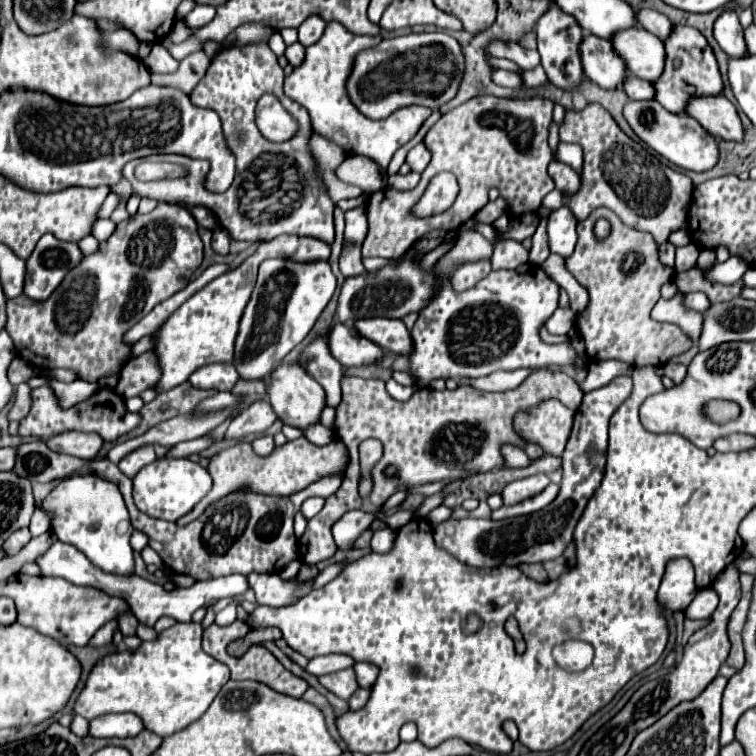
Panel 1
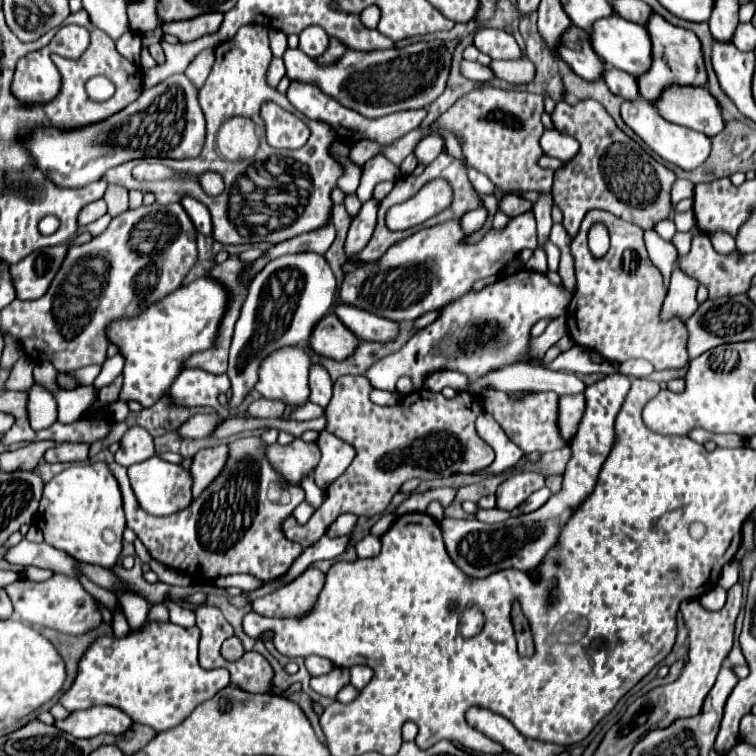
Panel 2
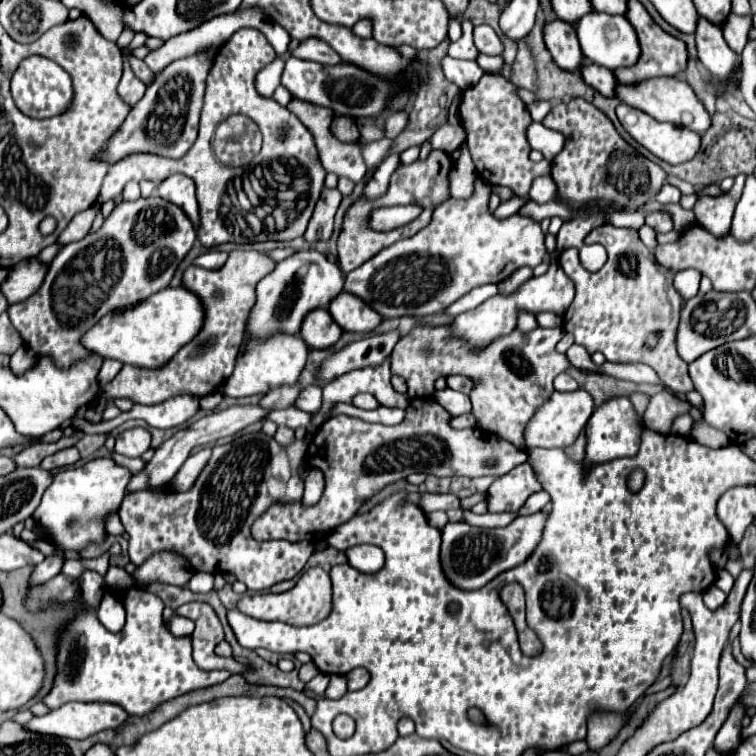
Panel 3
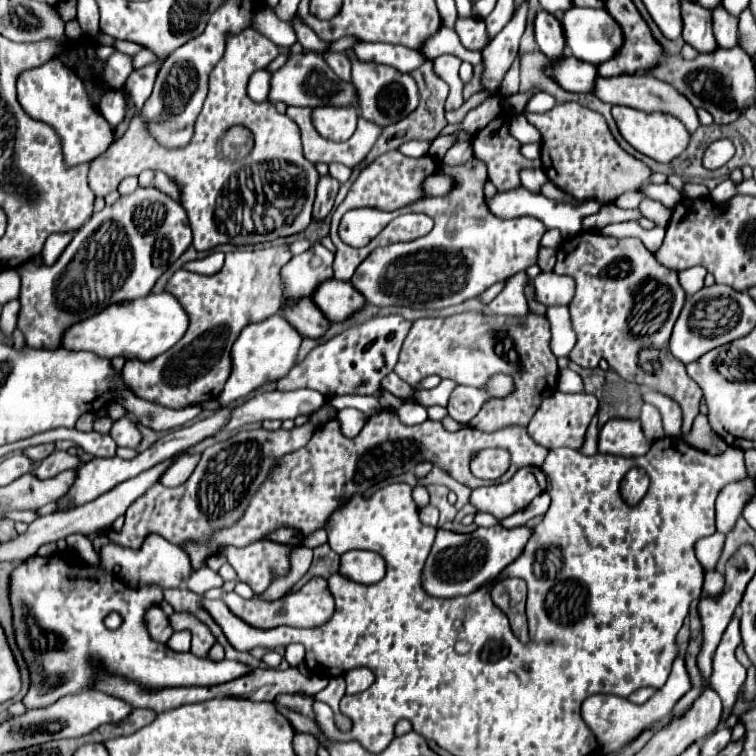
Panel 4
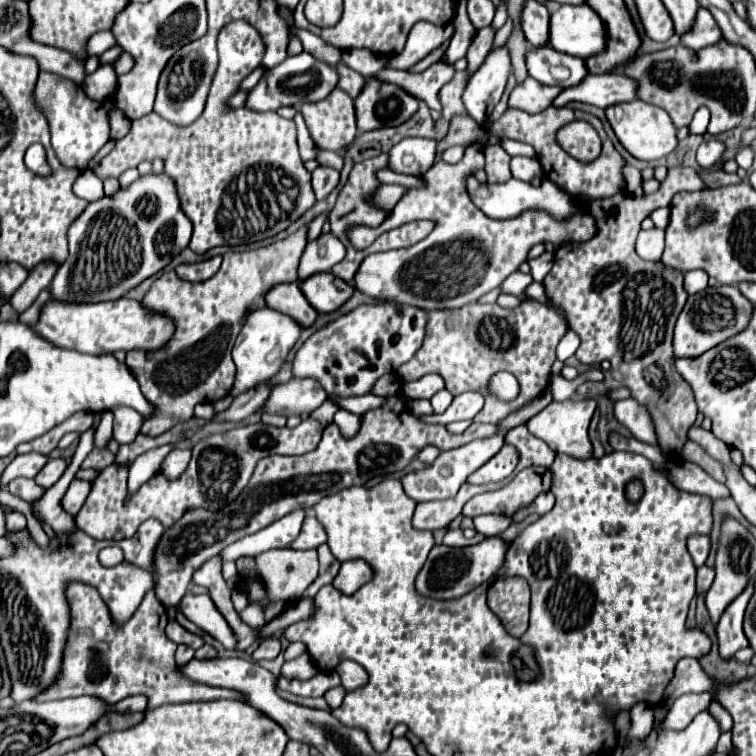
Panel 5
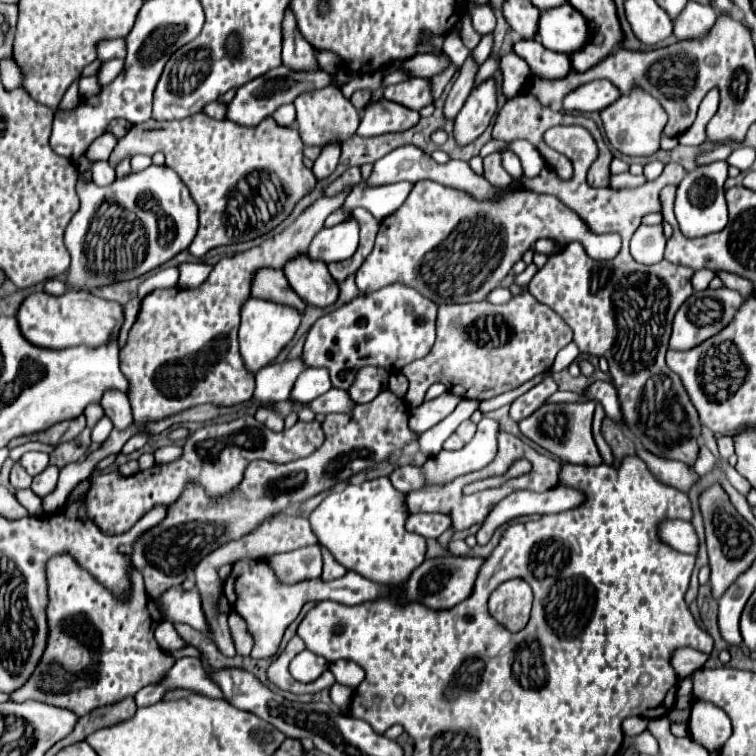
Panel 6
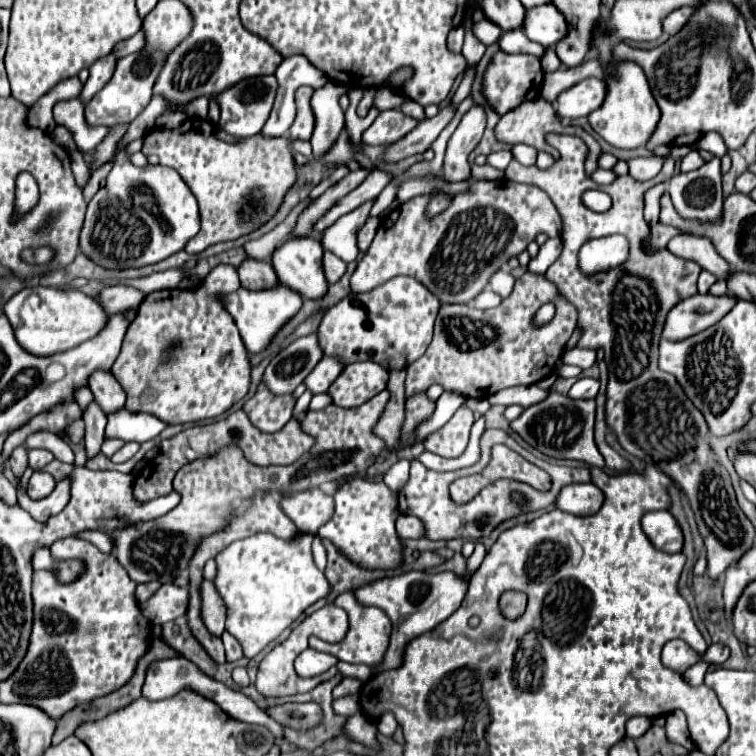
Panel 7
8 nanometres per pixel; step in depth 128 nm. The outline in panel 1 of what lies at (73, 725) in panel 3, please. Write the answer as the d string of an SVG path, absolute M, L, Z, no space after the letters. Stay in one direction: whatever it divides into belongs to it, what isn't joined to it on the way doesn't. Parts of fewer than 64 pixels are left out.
M104 714L88 722L88 736L92 738L128 738L144 730L142 720L136 714Z

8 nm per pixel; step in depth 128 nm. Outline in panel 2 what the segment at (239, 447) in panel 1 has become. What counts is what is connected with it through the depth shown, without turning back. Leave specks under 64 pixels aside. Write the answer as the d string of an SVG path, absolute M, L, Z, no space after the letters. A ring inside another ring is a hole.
M296 438L288 446L272 444L266 448L266 456L272 466L286 478L290 484L298 484L304 474L310 474L320 462L320 450L316 444L306 444ZM210 446L196 452L196 456L192 458L192 466L188 470L192 472L192 496L200 496L200 492L220 474L226 458L226 446Z

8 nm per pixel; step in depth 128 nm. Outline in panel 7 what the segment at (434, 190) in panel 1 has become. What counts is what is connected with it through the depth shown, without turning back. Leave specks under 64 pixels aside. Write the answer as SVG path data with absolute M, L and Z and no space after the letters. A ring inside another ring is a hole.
M504 178L492 182L474 182L468 194L456 194L450 208L436 218L424 216L428 198L432 196L418 196L408 204L402 204L396 210L392 210L380 222L370 250L358 262L350 278L352 292L374 290L386 280L404 274L422 282L442 304L470 304L486 288L492 272L506 266L510 256L518 256L522 250L526 250L526 246L536 238L536 234L544 232L548 236L560 236L562 232L562 220L554 204L550 202L544 190L532 184L510 182ZM618 234L589 240L582 246L582 257L578 257L579 267L586 276L608 272L624 264L624 260L628 260L628 252L628 238Z

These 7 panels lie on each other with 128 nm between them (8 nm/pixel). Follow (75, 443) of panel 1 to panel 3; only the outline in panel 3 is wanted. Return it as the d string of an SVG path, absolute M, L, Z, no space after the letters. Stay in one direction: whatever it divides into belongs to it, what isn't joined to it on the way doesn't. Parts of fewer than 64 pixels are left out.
M72 446L72 448L60 450L60 452L44 458L40 466L42 466L44 470L54 470L54 468L62 468L62 466L72 466L72 464L76 464L78 460L80 460L80 454L78 454L78 450Z

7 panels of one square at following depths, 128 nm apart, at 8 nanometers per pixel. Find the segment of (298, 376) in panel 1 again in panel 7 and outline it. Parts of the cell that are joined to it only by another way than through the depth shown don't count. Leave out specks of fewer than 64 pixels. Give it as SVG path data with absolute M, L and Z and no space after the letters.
M282 282L276 284L276 288L268 288L268 290L246 290L246 288L238 288L236 292L232 294L226 294L226 296L218 296L224 304L224 308L228 310L228 314L234 318L238 330L240 330L240 336L242 336L242 342L246 346L246 350L250 354L256 354L260 350L264 350L270 340L274 338L274 334L300 310L302 306L302 298L298 292L290 290L288 286L284 286Z

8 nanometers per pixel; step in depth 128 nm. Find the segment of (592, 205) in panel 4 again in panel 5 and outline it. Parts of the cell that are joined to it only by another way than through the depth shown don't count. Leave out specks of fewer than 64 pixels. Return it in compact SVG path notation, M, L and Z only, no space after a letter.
M468 176L466 178L466 188L468 188L468 194L472 198L474 194L474 204L486 212L490 218L498 218L498 220L504 220L504 218L514 218L518 216L522 210L528 210L528 208L540 208L540 210L548 210L552 216L556 216L558 220L562 218L568 218L572 216L574 212L580 210L580 206L576 204L576 200L572 196L568 196L568 192L564 192L562 188L556 188L556 184L548 182L546 178L542 180L542 184L538 188L534 188L530 182L522 182L522 180L516 180L516 178L510 178L508 182L504 184L480 184L474 176Z

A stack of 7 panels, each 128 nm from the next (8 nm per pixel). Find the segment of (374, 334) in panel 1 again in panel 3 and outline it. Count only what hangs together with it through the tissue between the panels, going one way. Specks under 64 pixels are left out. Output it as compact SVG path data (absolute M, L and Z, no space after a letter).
M340 292L340 296L328 306L328 312L342 330L352 332L370 332L382 320L376 310L368 308L368 304L350 292Z

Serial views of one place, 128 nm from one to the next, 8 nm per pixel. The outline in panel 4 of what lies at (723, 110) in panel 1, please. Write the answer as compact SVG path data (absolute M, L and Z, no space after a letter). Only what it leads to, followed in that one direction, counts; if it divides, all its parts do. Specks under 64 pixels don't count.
M632 74L632 76L616 76L616 78L598 78L592 94L596 98L600 98L602 102L612 104L612 106L620 104L620 106L632 106L636 110L666 110L668 114L676 116L686 126L686 130L690 134L700 126L698 116L696 116L696 108L680 92L676 92L670 84L660 82L654 76Z

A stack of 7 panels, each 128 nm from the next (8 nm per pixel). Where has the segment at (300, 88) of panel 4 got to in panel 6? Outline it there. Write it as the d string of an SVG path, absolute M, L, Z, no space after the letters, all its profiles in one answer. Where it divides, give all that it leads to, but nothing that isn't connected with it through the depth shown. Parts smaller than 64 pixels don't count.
M280 66L280 68L272 70L272 72L266 72L264 76L258 76L256 80L250 80L248 84L240 86L236 90L234 100L230 102L230 106L226 110L226 120L232 120L234 124L240 124L240 126L256 126L264 118L272 116L278 106L294 102L294 98L298 94L308 92L312 88L324 88L324 86L330 86L330 84L332 84L332 78L324 70L302 74L302 72L292 72L286 66Z

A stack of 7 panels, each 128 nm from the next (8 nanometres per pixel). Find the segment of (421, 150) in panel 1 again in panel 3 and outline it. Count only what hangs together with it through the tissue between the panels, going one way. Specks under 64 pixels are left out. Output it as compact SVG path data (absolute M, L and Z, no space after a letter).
M444 124L440 130L436 130L436 134L430 138L432 142L432 148L434 150L444 150L444 152L454 152L462 142L466 140L466 132L464 132L464 126L458 124L458 126L450 126L450 124Z

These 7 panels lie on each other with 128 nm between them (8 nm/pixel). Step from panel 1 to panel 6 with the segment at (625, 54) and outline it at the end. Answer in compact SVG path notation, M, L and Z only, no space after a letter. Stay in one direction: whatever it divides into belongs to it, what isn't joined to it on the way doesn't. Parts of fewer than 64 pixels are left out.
M570 4L548 8L540 14L536 40L548 50L572 54L586 44L588 26L580 12Z

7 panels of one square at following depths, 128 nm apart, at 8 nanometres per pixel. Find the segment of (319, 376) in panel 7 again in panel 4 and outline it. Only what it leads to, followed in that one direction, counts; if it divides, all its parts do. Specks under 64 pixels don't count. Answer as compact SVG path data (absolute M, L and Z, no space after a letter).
M270 390L270 392L260 392L254 398L246 400L242 406L236 406L232 412L232 420L228 422L226 428L222 430L234 430L244 424L252 422L262 422L268 418L276 420L286 420L286 418L296 418L296 416L310 416L316 412L326 398L316 392L316 390L296 390L296 392L280 392L280 390Z

